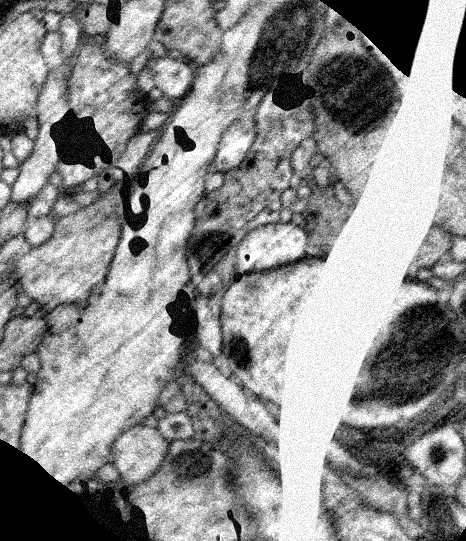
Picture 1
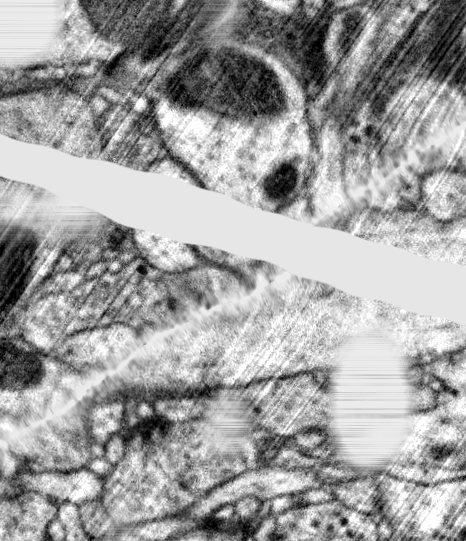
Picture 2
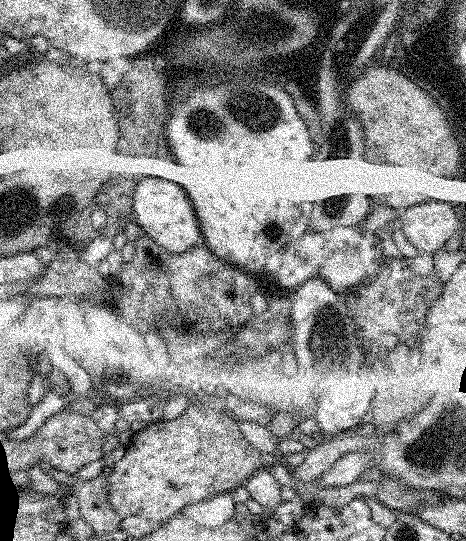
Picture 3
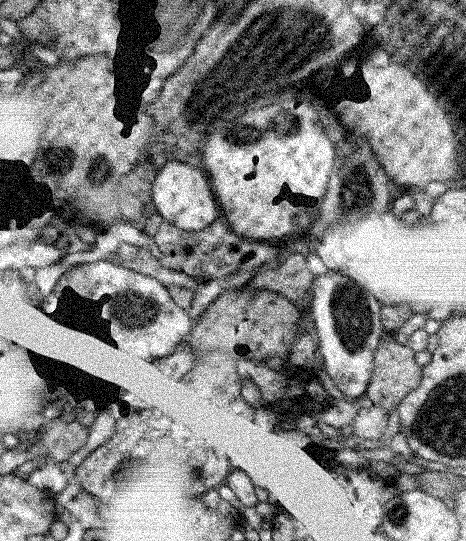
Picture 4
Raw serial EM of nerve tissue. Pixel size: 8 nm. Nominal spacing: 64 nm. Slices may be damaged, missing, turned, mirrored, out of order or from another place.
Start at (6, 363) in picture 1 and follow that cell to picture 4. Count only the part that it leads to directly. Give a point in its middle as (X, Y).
(396, 374)

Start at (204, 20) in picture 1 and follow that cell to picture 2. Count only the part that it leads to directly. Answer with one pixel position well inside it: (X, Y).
(60, 442)

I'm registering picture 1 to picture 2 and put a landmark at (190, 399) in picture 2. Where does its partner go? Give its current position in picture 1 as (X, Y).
(140, 162)

